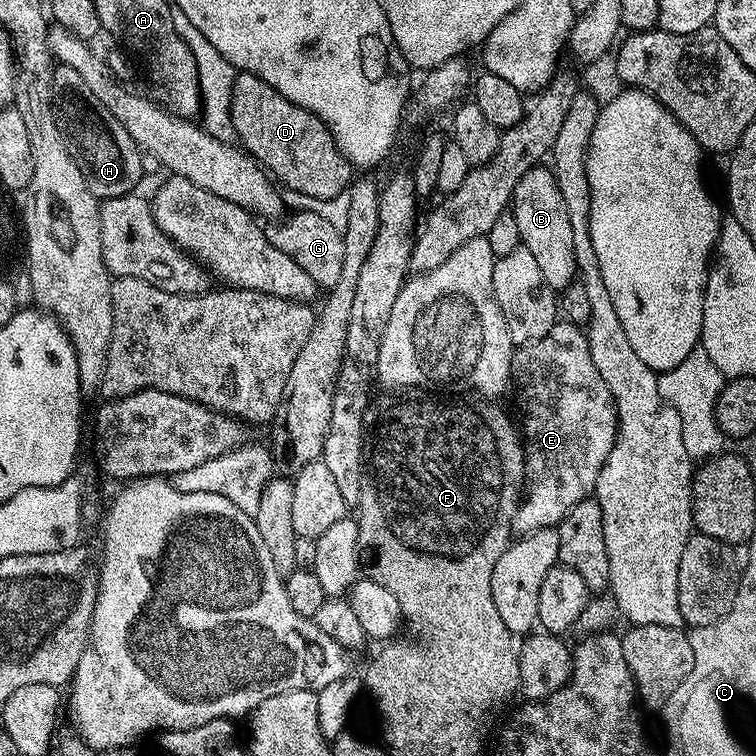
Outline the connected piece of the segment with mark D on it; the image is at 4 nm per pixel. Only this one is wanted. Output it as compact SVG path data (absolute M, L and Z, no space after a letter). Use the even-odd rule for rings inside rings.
M237 71L234 78L232 131L243 151L302 198L337 198L354 179L352 163L338 150L329 128L310 110L282 98L274 86L249 72Z

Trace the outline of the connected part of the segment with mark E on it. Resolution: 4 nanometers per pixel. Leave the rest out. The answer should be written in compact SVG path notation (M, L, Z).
M557 322L550 330L550 334L546 334L546 338L538 338L538 342L517 347L512 358L512 376L514 377L514 388L516 384L516 400L520 403L520 416L524 419L522 443L524 445L524 474L526 477L526 487L522 493L518 510L514 514L512 530L516 534L527 534L543 528L556 528L560 520L566 518L566 514L570 510L574 510L574 506L578 506L578 502L589 499L595 493L598 474L616 441L616 403L606 386L606 382L602 382L602 374L598 374L598 366L594 366L594 358L590 358L588 337L585 329L579 324Z

